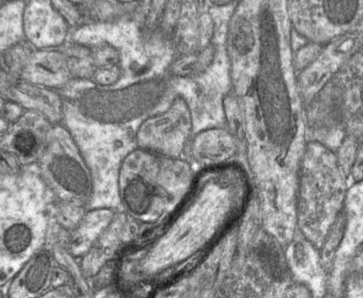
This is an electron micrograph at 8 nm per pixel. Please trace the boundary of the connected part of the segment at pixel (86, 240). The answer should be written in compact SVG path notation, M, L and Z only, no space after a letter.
M106 208L86 211L79 225L71 231L68 252L75 258L82 258L110 224L114 214L115 211Z

